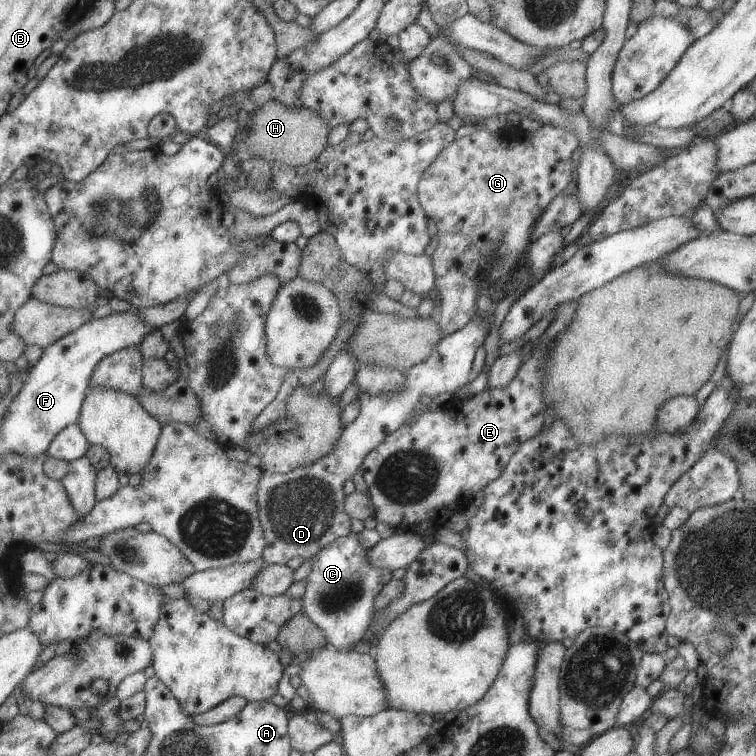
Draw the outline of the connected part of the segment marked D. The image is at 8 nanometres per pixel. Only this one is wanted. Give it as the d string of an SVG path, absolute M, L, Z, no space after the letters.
M483 318L471 319L461 330L442 337L423 362L403 373L405 384L397 392L371 396L358 390L355 400L360 409L356 418L342 430L333 448L311 466L272 475L261 473L255 496L265 541L260 558L265 565L285 564L293 556L307 560L327 544L331 544L335 538L341 538L350 532L349 524L352 519L344 510L343 482L355 474L370 450L405 422L421 396L453 393L470 382L475 350L485 342L489 329L489 324Z

